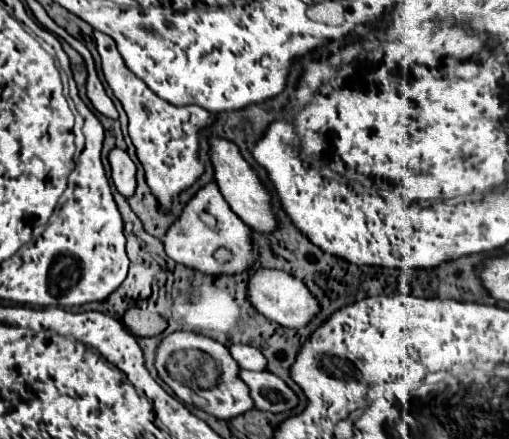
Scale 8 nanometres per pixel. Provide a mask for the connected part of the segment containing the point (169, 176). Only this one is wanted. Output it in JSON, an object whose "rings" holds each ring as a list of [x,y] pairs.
{"rings":[[[94,32],[94,38],[102,58],[104,78],[128,114],[128,134],[136,146],[136,156],[144,166],[146,182],[160,200],[160,206],[170,210],[174,198],[192,186],[204,172],[198,158],[198,138],[200,130],[212,122],[212,114],[208,110],[200,110],[200,106],[172,106],[162,98],[156,98],[156,94],[140,78],[134,78],[134,74],[128,72],[112,38],[100,32]]]}

